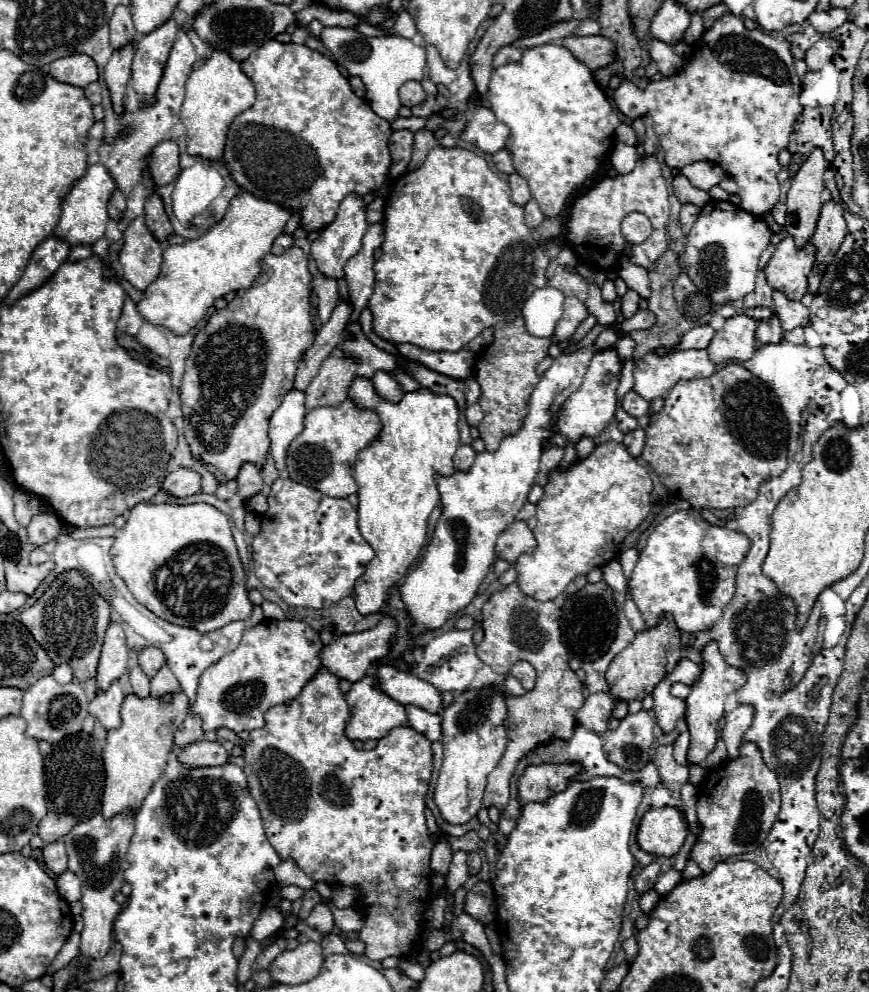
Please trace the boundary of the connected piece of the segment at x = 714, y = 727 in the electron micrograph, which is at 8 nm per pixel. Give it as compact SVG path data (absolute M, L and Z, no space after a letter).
M712 641L702 649L702 659L704 659L704 671L698 677L698 681L692 685L690 695L686 697L686 723L690 731L690 747L688 747L688 763L690 765L700 765L716 747L718 741L718 721L724 715L724 701L730 693L740 689L746 683L744 671L730 667L720 651L718 645Z

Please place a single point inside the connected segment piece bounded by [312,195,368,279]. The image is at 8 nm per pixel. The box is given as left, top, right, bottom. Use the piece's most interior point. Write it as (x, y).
(342, 239)

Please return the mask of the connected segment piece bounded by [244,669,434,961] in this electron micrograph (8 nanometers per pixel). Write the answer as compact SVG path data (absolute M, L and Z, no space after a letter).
M320 669L320 673L316 673L300 691L300 695L288 703L270 707L264 715L266 725L260 729L252 729L250 737L246 741L246 749L244 749L244 773L248 779L248 789L254 797L254 801L258 803L262 821L264 821L264 829L268 835L268 841L272 843L272 847L278 851L278 855L282 859L292 857L298 867L312 877L316 883L322 881L330 887L336 885L352 885L360 891L360 907L366 913L366 925L360 931L360 939L366 943L366 957L370 959L386 959L390 955L394 957L406 957L412 951L418 949L420 945L420 937L422 937L422 915L428 903L428 879L430 879L430 853L432 853L432 839L428 835L426 829L426 795L430 789L430 777L432 777L432 769L434 769L434 759L432 759L432 749L430 749L430 741L416 733L410 727L394 727L386 737L382 737L378 741L378 745L372 751L358 751L352 741L344 735L344 727L346 727L346 715L350 715L344 693L340 693L338 689L338 677L328 673L328 669Z

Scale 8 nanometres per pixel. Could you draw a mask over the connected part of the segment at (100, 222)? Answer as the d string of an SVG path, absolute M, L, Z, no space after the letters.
M100 163L90 165L86 169L86 173L68 191L68 195L62 199L62 203L60 203L62 215L54 229L54 235L64 239L66 243L70 243L72 247L74 245L94 245L98 239L102 239L104 231L106 231L106 223L108 223L106 203L114 189L116 189L116 183L112 181L112 177L108 177L108 171L104 169L104 165L100 165Z

